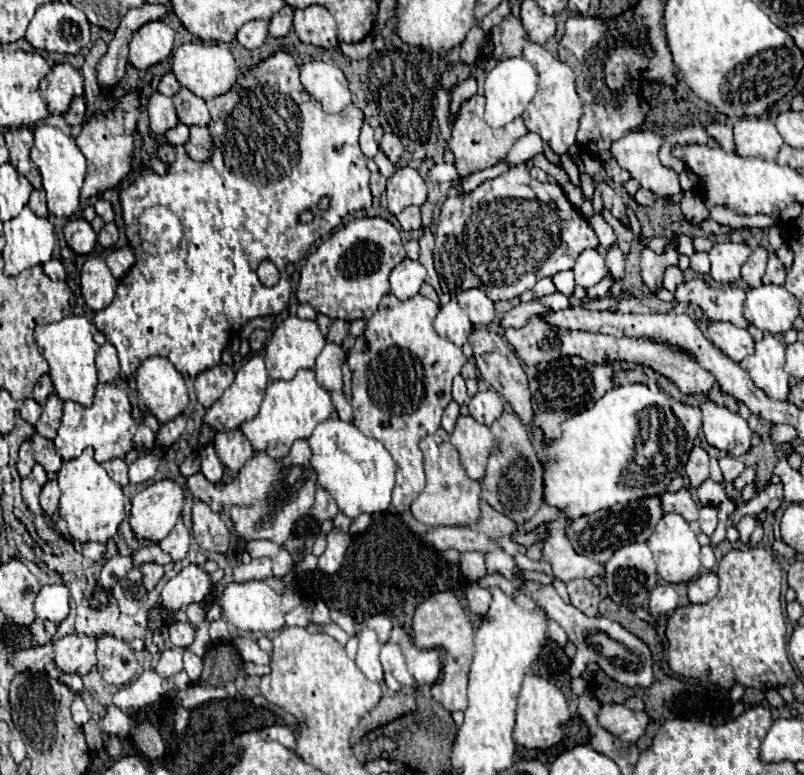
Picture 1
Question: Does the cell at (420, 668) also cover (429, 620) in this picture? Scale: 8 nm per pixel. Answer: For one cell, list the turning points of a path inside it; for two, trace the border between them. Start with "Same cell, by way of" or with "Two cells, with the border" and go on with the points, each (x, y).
Two cells, with the border (409, 631), (412, 633), (414, 643), (418, 647), (422, 649), (439, 649), (443, 652), (441, 678), (431, 686)

